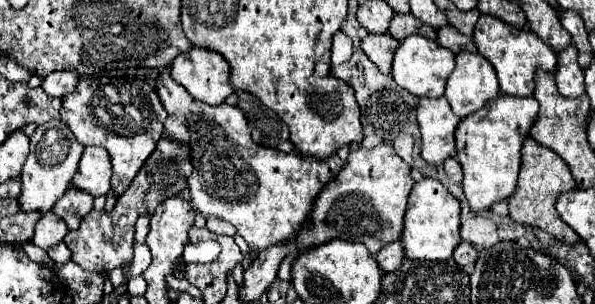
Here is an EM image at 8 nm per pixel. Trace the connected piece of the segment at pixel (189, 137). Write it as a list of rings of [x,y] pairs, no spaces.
[[[168,66],[158,76],[156,88],[168,112],[164,122],[166,136],[190,148],[194,172],[188,178],[188,190],[192,206],[204,218],[216,216],[230,222],[252,250],[260,252],[276,242],[292,240],[306,222],[322,184],[338,174],[342,160],[336,154],[318,160],[314,156],[302,156],[300,152],[284,154],[256,144],[250,136],[246,116],[238,106],[210,106],[194,100],[172,80]]]

